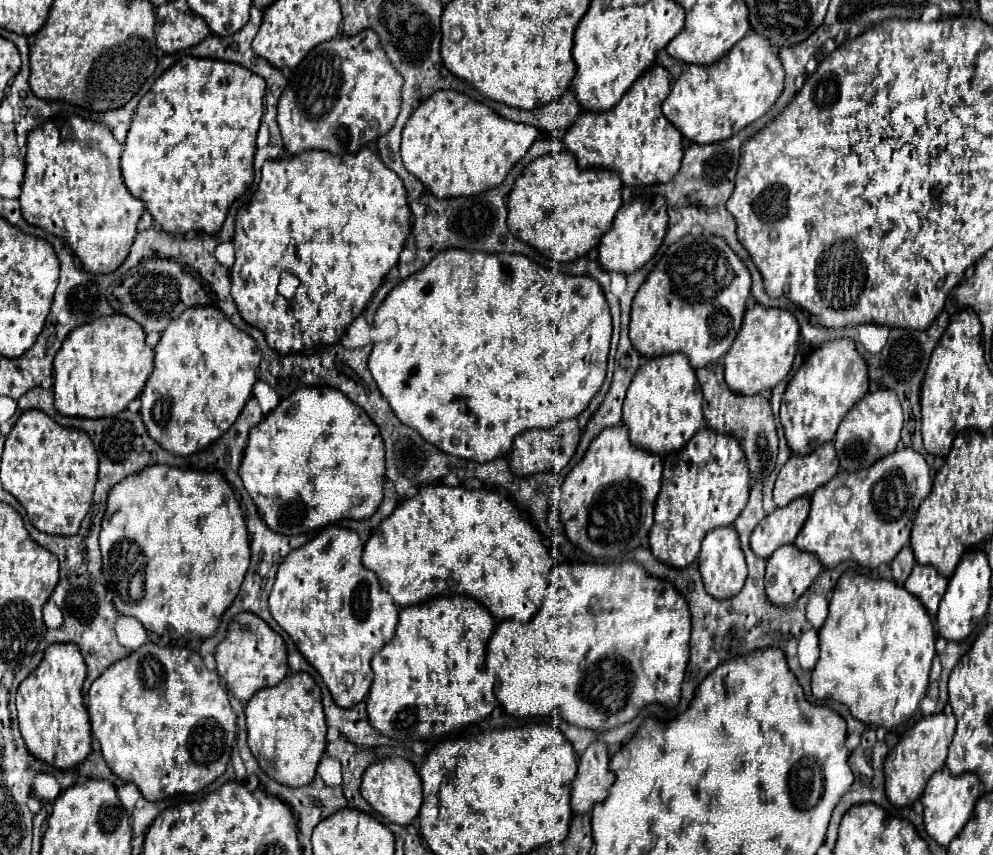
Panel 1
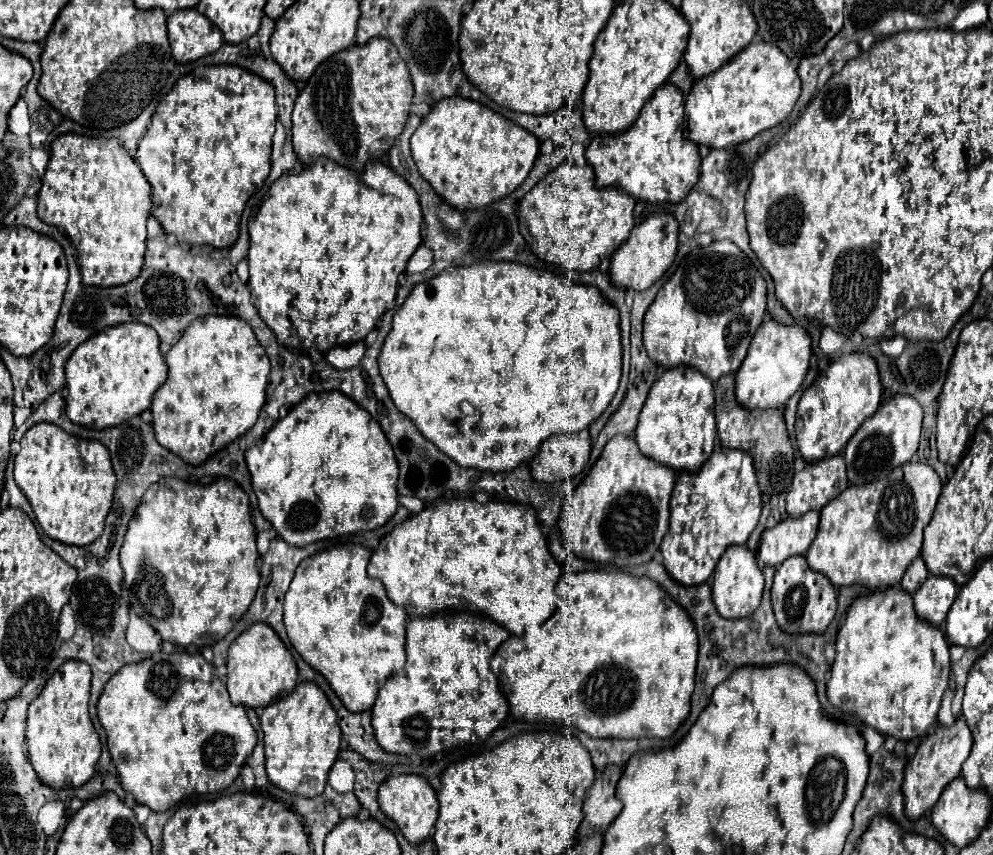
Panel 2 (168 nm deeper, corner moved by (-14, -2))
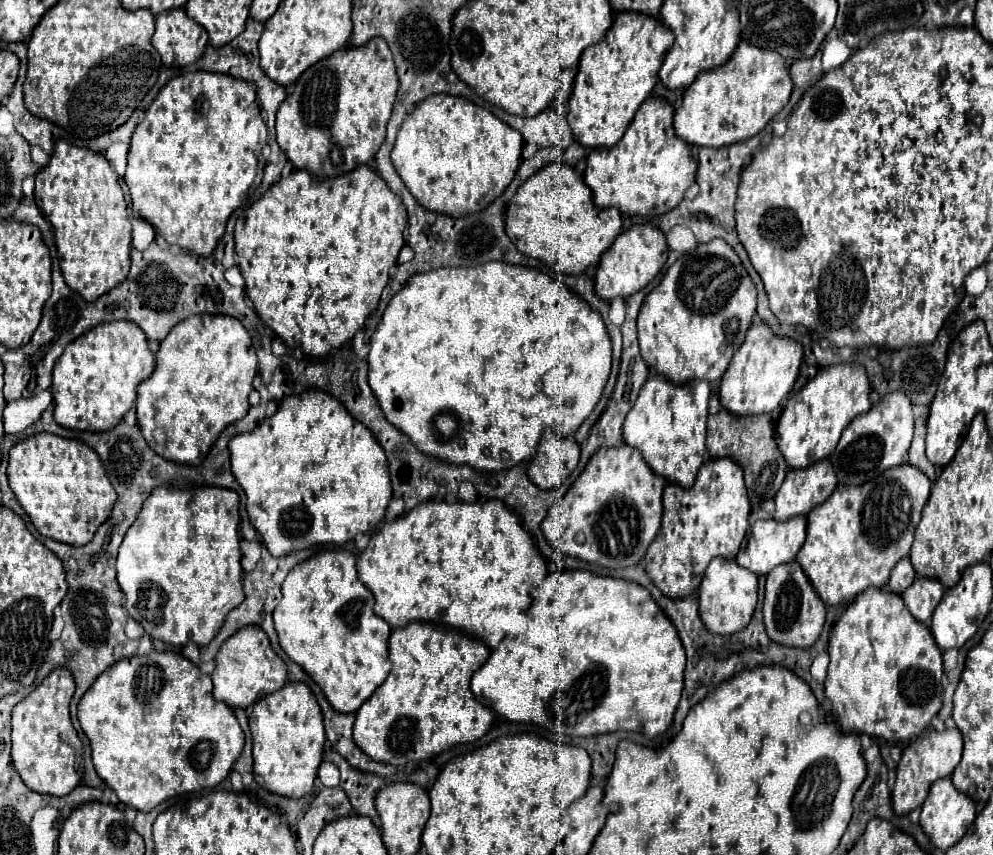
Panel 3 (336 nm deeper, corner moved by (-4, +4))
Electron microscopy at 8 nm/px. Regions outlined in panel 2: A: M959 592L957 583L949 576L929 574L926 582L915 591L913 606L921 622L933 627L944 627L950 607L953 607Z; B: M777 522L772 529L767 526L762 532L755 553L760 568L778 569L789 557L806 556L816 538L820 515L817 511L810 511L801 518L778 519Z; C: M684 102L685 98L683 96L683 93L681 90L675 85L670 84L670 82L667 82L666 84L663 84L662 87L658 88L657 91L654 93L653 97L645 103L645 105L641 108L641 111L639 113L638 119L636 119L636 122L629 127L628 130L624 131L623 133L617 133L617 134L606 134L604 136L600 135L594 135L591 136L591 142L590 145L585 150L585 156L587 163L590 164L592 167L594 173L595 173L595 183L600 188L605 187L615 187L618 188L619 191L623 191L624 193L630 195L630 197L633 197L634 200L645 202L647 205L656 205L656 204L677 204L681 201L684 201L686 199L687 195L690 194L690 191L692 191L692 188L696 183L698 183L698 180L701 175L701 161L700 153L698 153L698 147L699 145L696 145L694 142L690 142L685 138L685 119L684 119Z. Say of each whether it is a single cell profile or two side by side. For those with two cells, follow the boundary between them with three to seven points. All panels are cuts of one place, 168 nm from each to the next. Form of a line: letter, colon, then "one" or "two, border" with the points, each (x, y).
A: one
B: one
C: one

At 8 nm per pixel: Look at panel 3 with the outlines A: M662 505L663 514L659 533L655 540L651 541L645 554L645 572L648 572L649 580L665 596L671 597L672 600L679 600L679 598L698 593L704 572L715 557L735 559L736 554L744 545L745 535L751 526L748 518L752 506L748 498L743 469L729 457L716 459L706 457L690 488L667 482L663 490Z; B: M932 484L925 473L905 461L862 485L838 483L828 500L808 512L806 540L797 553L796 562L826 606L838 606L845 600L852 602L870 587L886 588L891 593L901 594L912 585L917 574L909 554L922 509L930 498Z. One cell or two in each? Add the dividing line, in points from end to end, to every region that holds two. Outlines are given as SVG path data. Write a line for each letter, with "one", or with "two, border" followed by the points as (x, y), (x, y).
A: one
B: two, border (908, 556), (904, 556), (891, 569), (886, 587)

